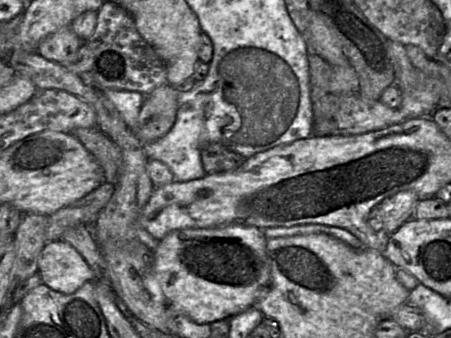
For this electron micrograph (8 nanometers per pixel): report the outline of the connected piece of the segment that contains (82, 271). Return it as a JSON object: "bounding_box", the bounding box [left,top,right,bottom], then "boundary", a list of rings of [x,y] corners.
{"bounding_box":[38,240,95,294],"boundary":[[[63,240],[46,243],[39,256],[38,272],[43,283],[65,294],[95,279],[94,271],[81,254]]]}

